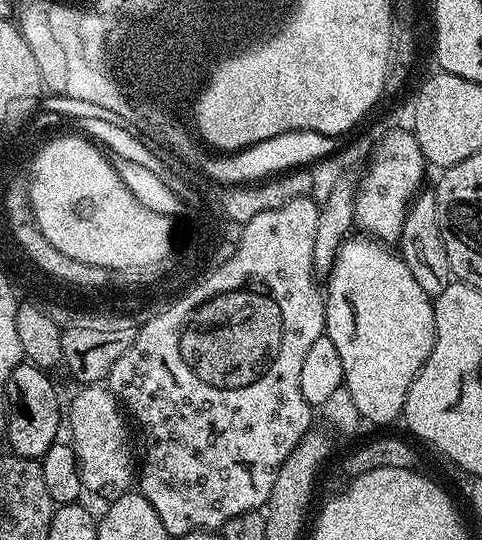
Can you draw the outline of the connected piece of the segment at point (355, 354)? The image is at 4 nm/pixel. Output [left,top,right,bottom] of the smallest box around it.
[325,236,435,426]

